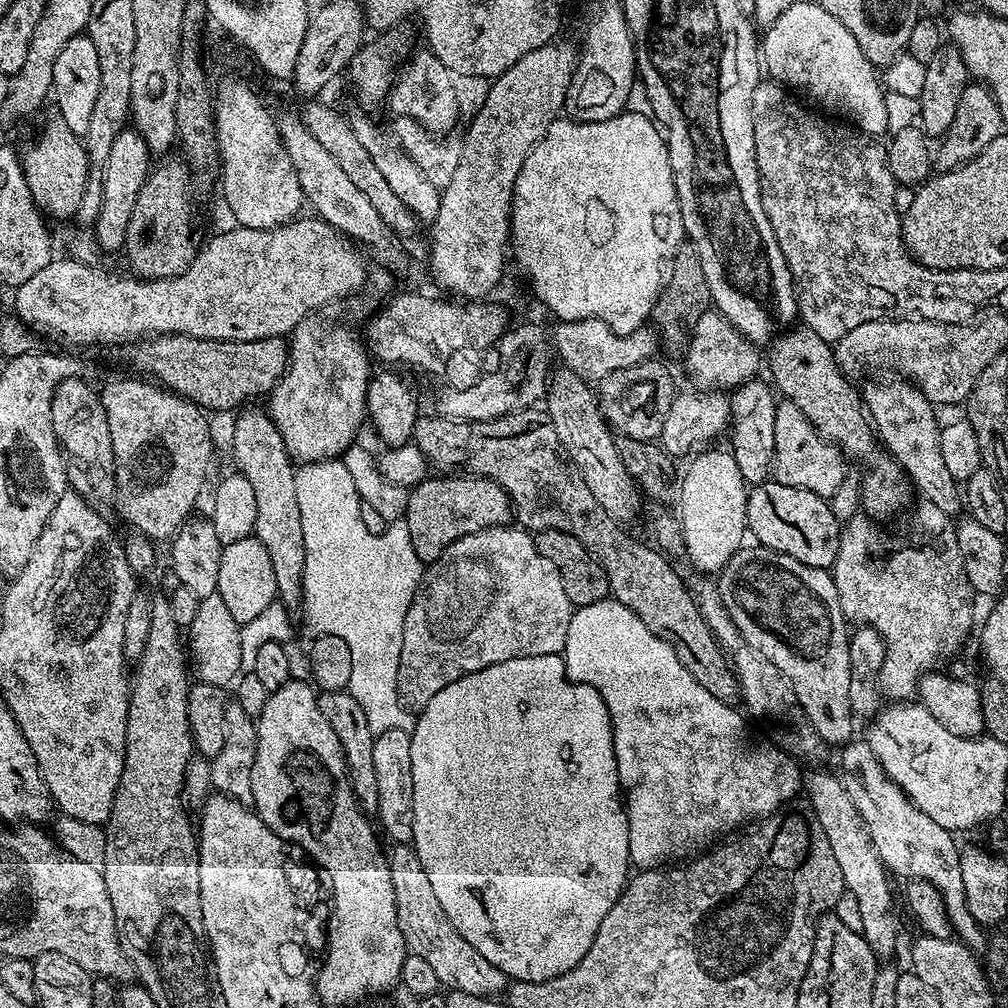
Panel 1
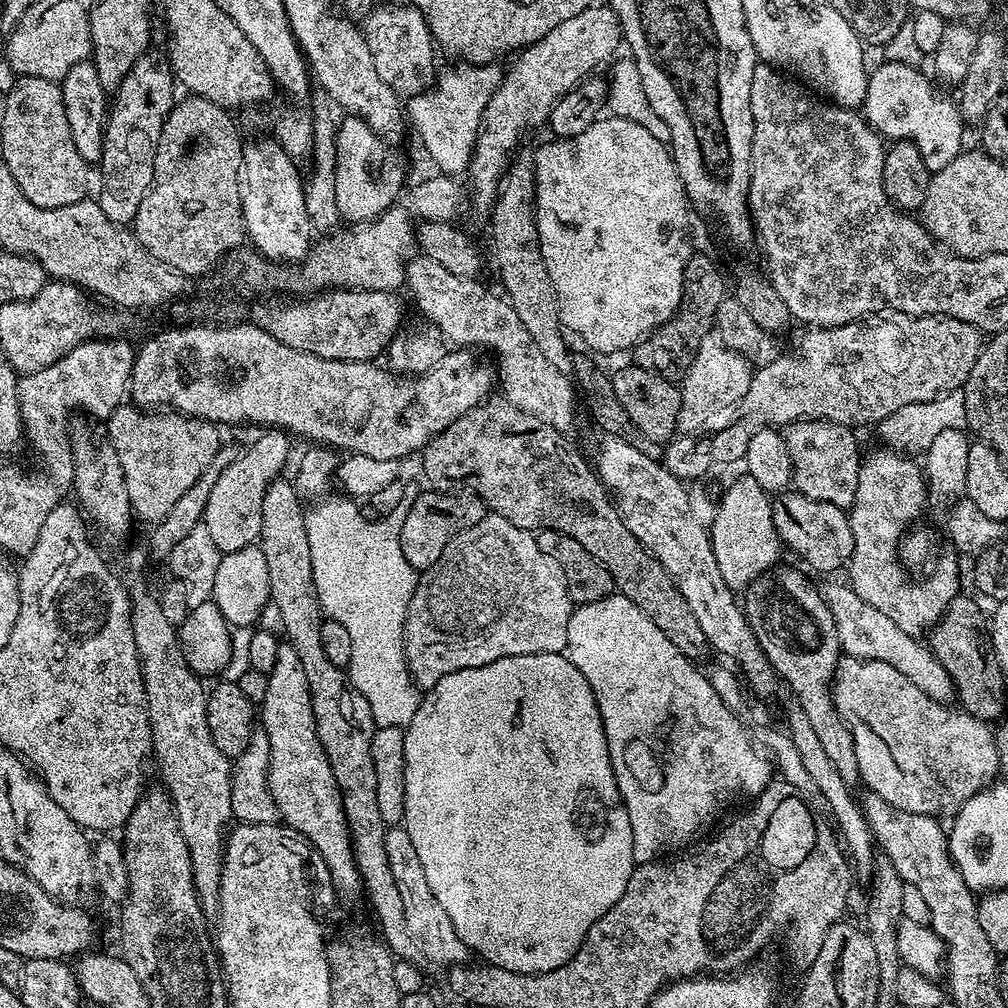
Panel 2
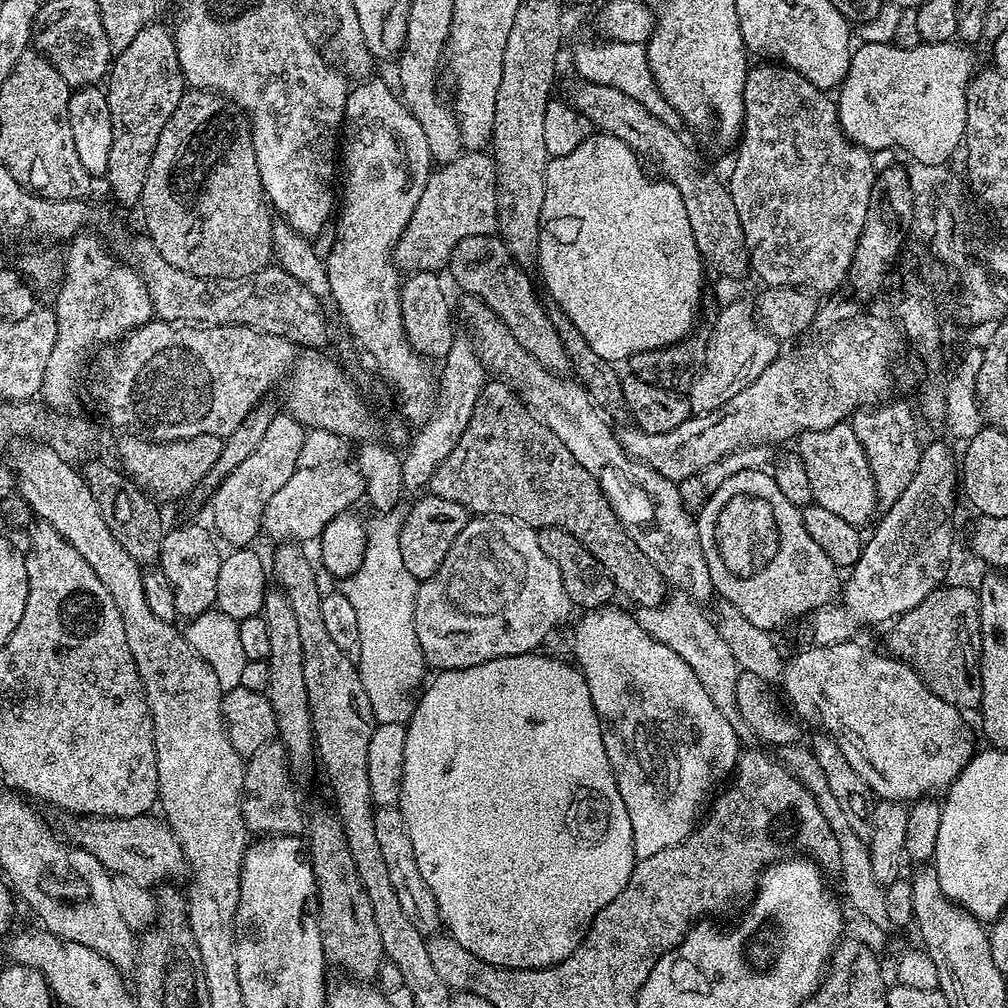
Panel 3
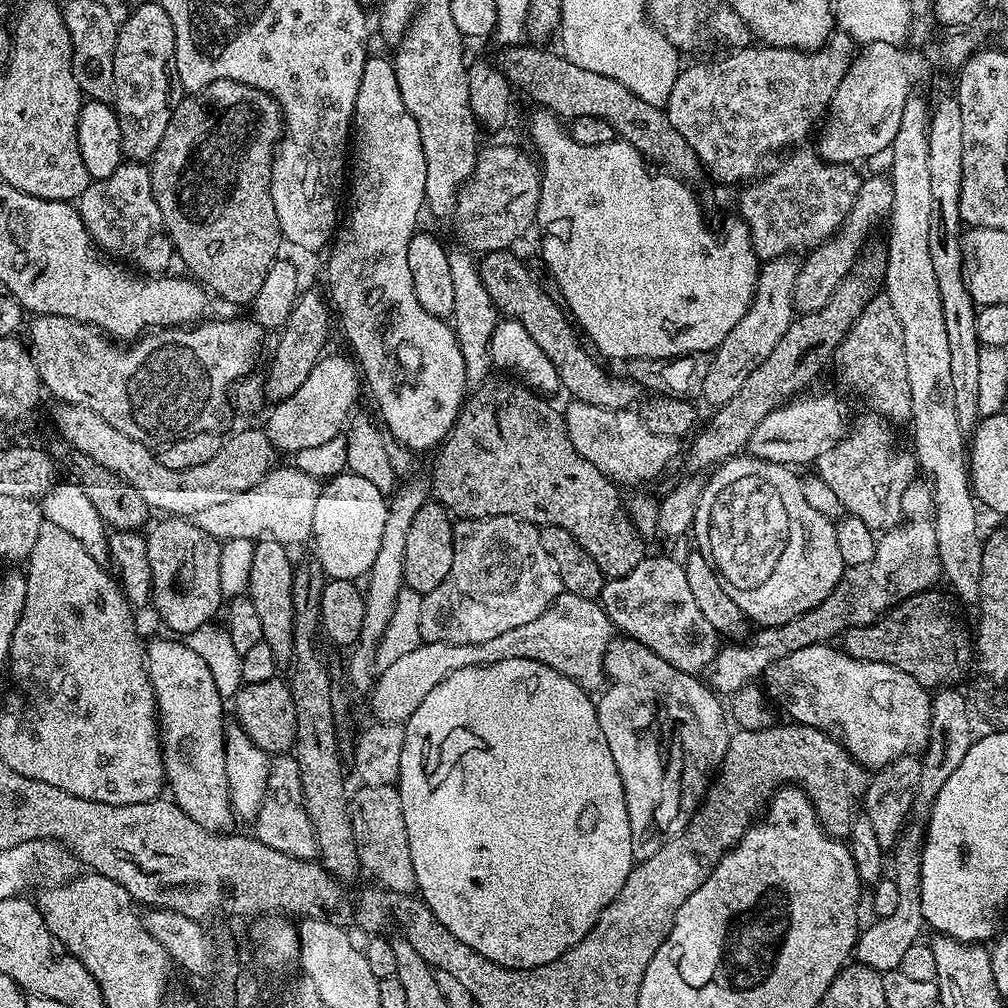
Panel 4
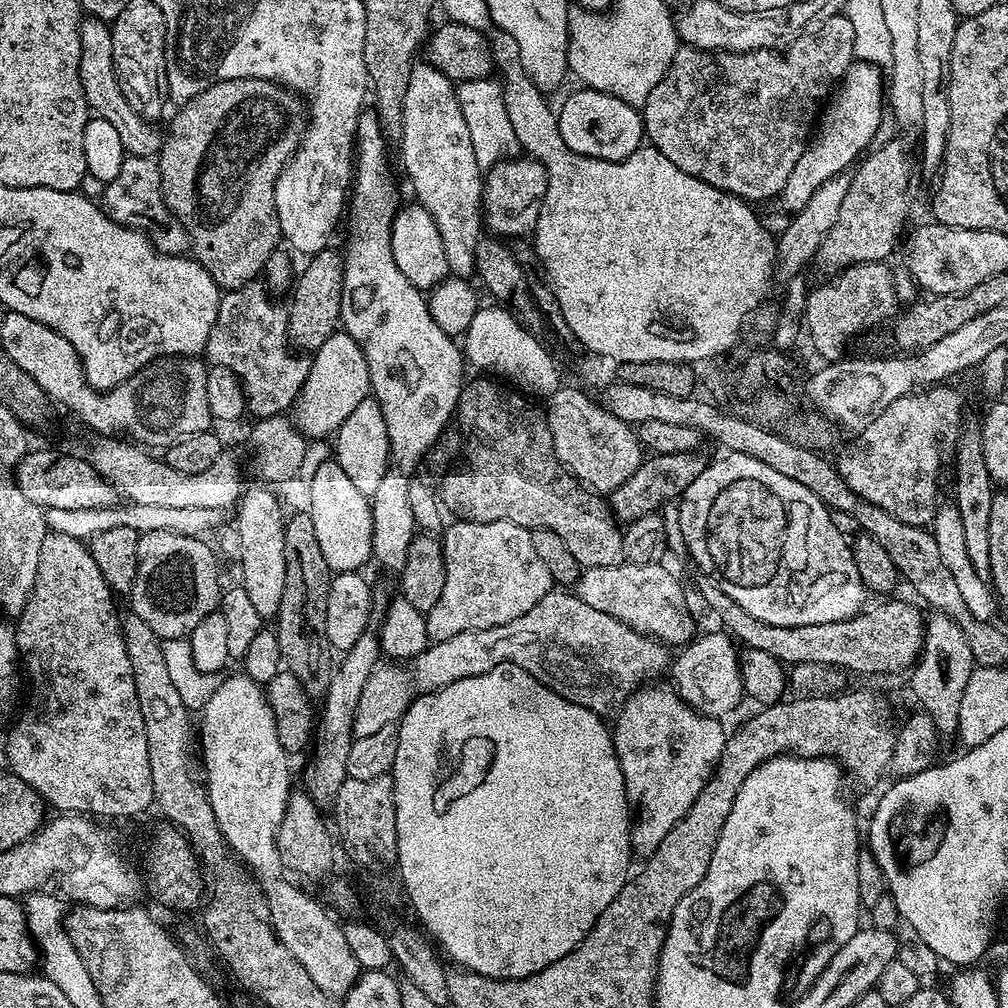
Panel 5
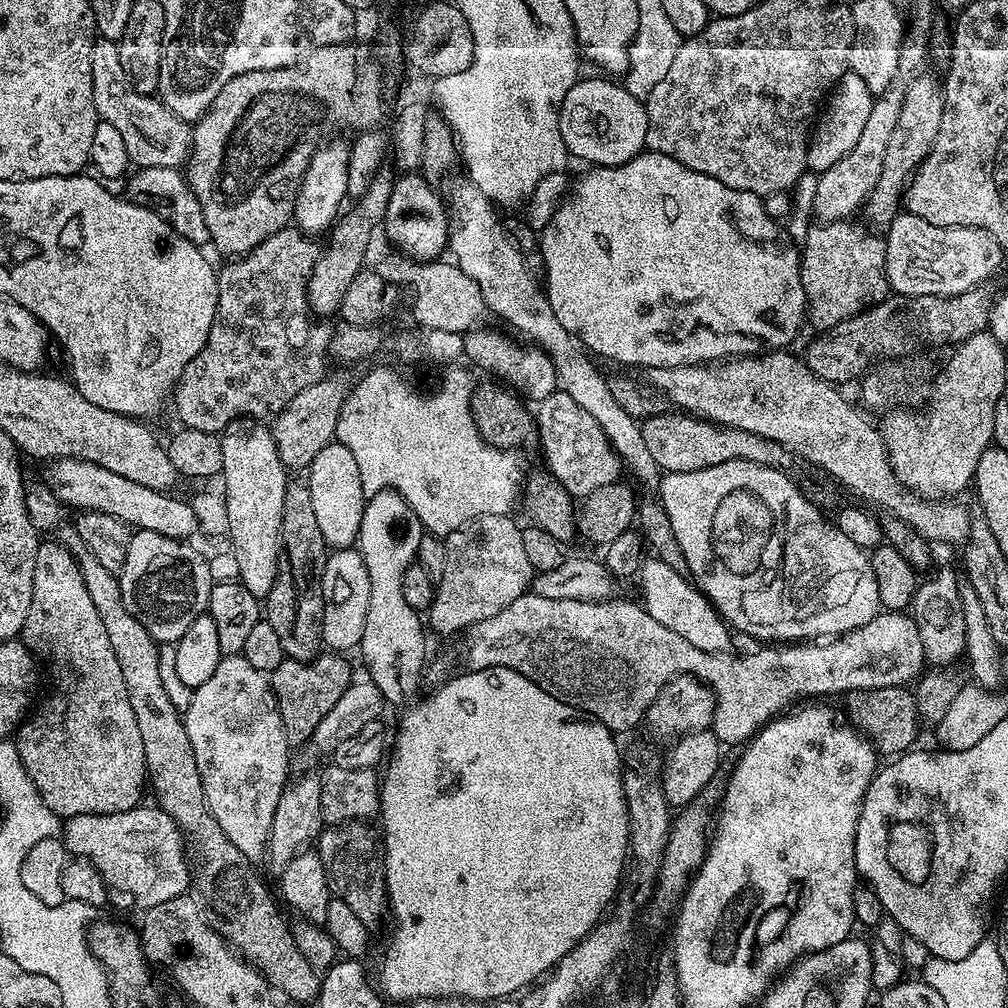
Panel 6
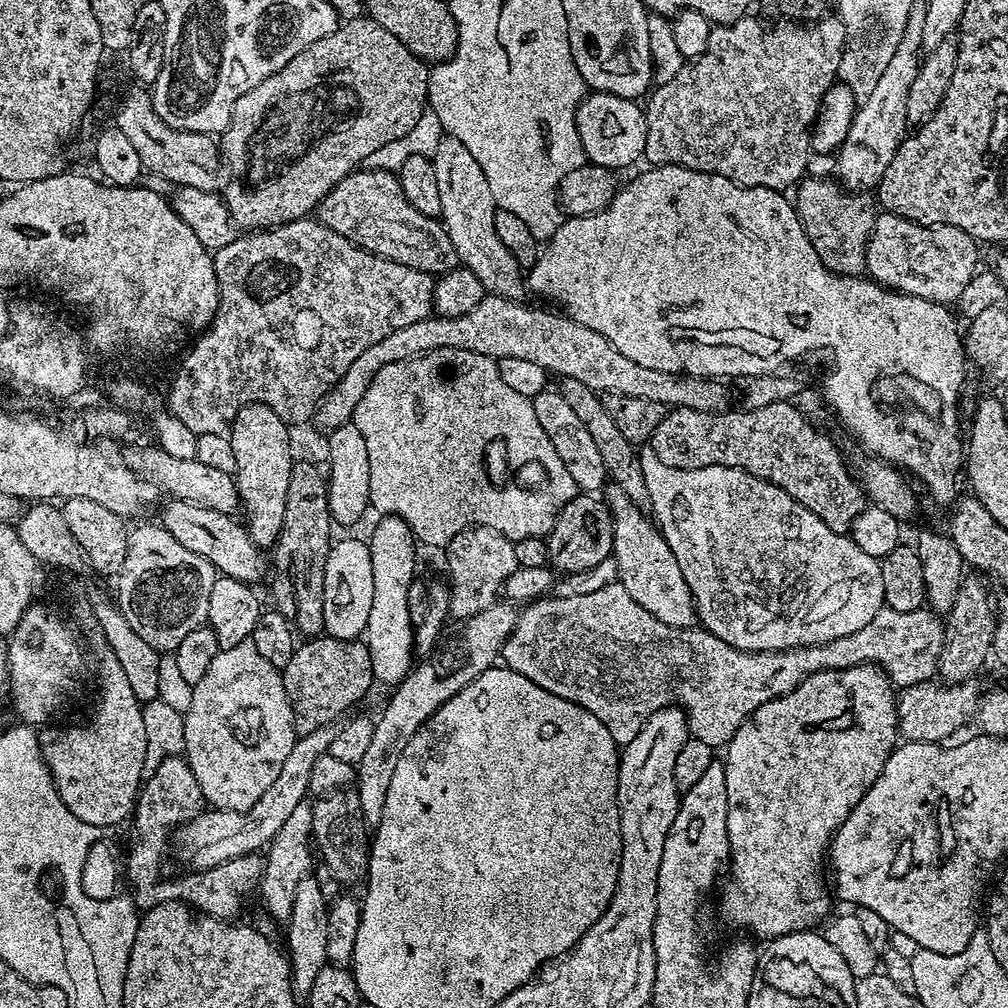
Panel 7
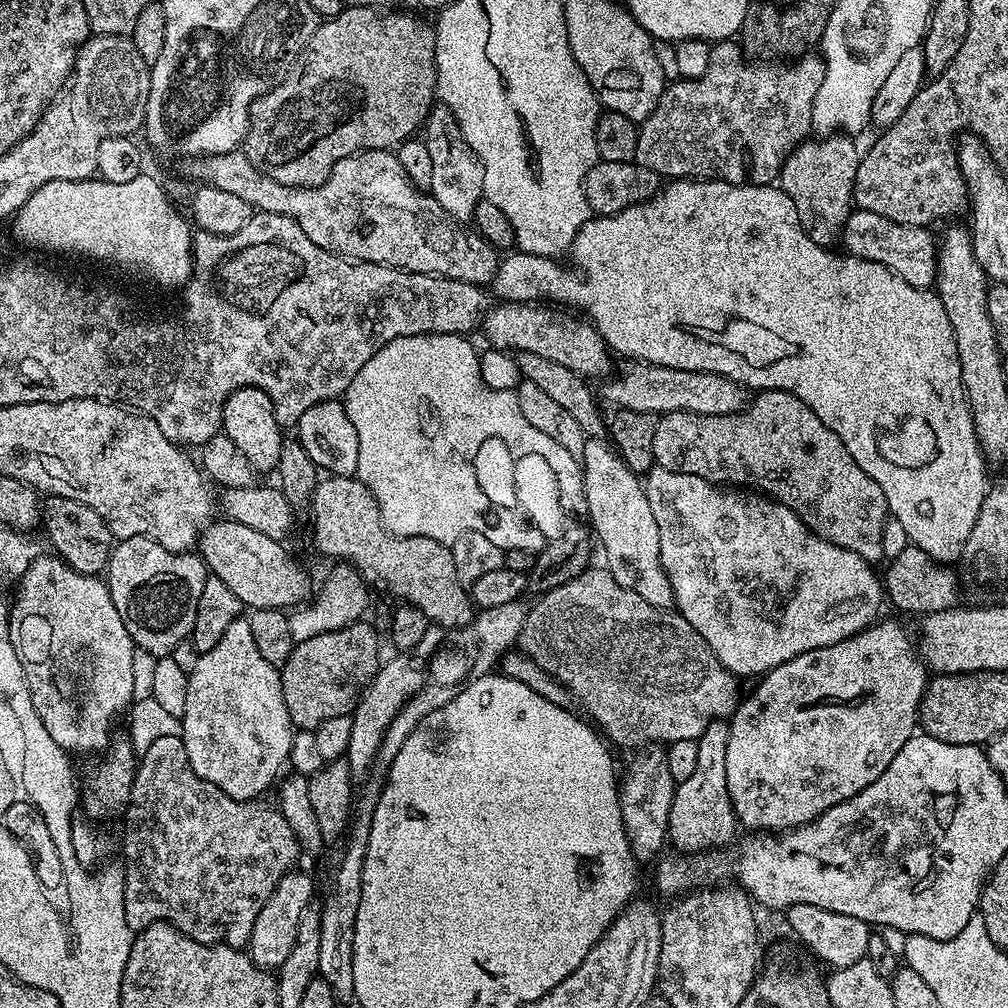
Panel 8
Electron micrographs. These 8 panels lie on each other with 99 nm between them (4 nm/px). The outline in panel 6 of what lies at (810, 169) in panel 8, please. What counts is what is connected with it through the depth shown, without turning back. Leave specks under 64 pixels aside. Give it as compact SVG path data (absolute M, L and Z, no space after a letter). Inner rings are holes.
M851 219L816 222L804 236L804 244L802 243L800 248L800 277L804 296L808 300L806 320L809 325L812 323L816 330L832 328L838 322L848 320L851 316L856 316L859 312L889 299L888 275L884 269L886 254L883 239L879 235L876 237L863 232L858 225L852 223L856 222Z

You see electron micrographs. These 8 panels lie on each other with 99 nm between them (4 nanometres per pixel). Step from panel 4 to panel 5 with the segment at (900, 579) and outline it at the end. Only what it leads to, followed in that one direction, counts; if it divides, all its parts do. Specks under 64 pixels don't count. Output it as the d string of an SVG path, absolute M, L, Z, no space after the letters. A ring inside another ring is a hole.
M723 630L715 631L705 636L697 635L691 643L675 653L670 664L670 684L688 705L703 716L724 718L727 712L739 706L740 699L745 699L746 693L740 673L737 641Z

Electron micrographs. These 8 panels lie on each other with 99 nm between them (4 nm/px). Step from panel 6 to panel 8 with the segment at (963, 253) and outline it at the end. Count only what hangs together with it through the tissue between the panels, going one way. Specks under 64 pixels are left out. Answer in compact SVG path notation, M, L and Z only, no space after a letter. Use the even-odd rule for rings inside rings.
M856 210L844 223L842 244L845 244L843 247L847 255L861 256L870 262L878 262L898 274L898 278L910 282L910 286L928 290L933 287L936 278L938 251L937 237L932 237L928 232L931 231L924 226L890 222L890 218L882 218L882 214Z

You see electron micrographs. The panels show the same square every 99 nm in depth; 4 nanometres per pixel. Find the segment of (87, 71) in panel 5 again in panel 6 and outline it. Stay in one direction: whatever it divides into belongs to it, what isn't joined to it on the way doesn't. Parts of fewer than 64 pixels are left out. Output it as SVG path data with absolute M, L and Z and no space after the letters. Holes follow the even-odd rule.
M96 39L90 62L96 115L103 123L118 129L126 145L129 161L136 168L180 168L192 151L192 130L189 121L178 118L178 114L174 114L166 105L160 103L155 95L137 90L122 66L117 41Z

